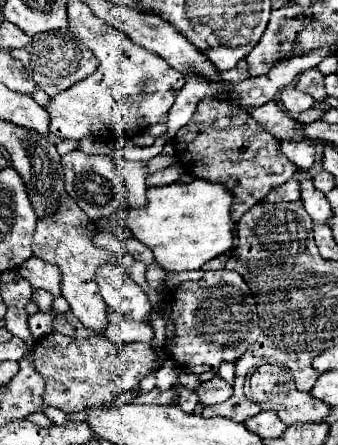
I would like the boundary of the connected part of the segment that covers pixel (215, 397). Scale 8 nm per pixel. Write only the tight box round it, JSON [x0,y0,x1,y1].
[196,377,232,405]

